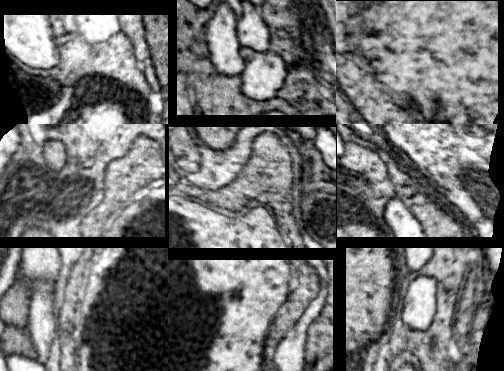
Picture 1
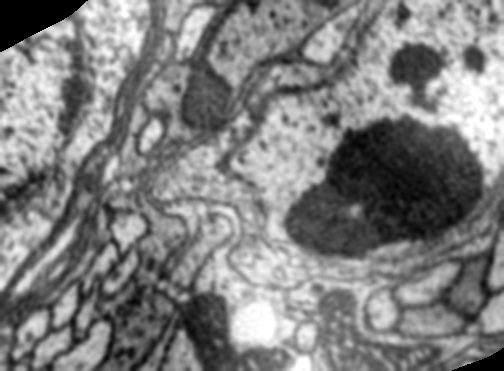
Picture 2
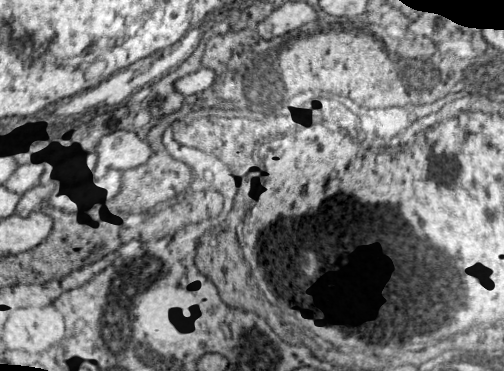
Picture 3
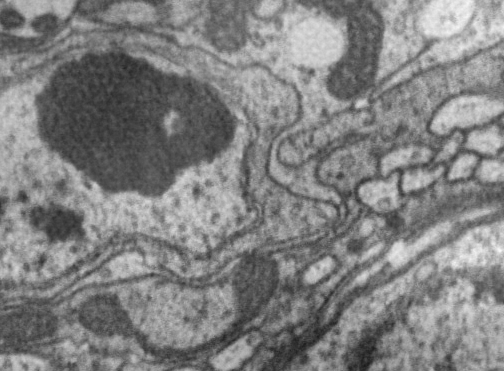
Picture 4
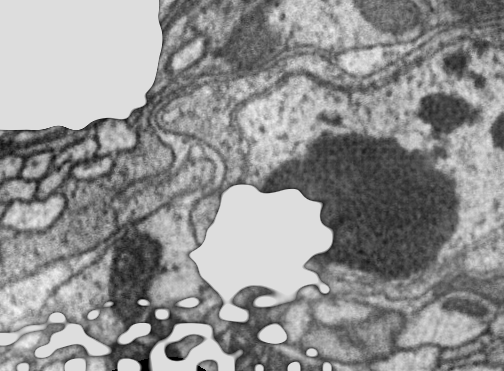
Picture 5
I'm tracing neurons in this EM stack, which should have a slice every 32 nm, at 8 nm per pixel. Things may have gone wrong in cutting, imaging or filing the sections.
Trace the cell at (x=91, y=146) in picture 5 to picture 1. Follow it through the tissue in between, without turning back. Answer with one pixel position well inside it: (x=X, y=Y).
(x=253, y=32)

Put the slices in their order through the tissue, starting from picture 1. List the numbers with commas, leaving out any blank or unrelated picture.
1, 3, 4, 2, 5

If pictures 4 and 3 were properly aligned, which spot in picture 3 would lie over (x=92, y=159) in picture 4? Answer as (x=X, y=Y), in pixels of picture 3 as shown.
(x=409, y=242)

